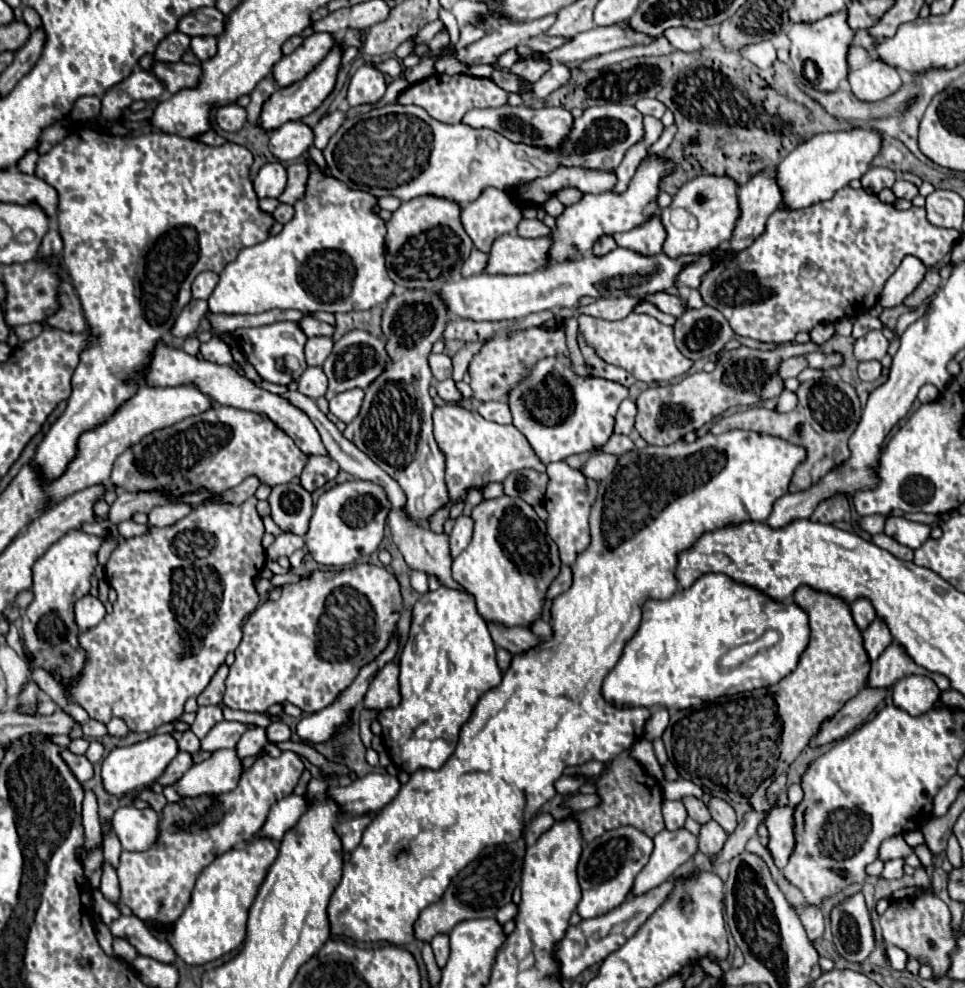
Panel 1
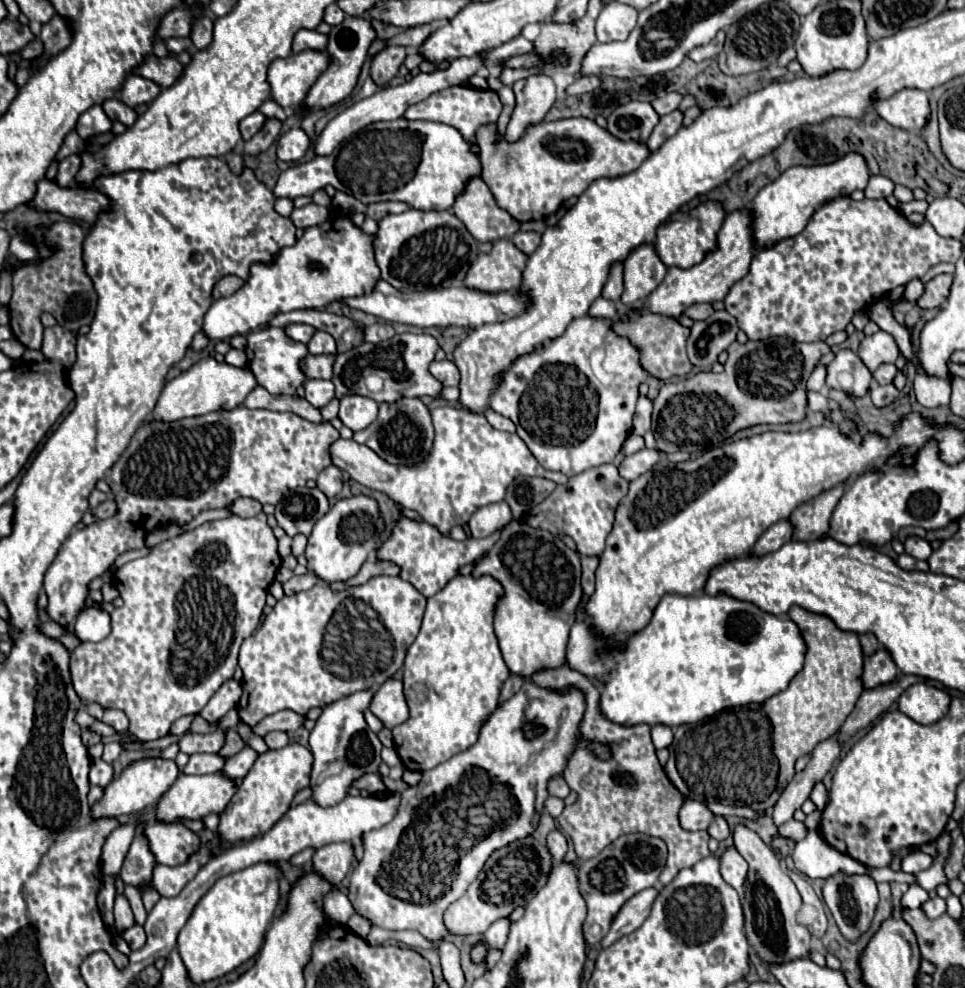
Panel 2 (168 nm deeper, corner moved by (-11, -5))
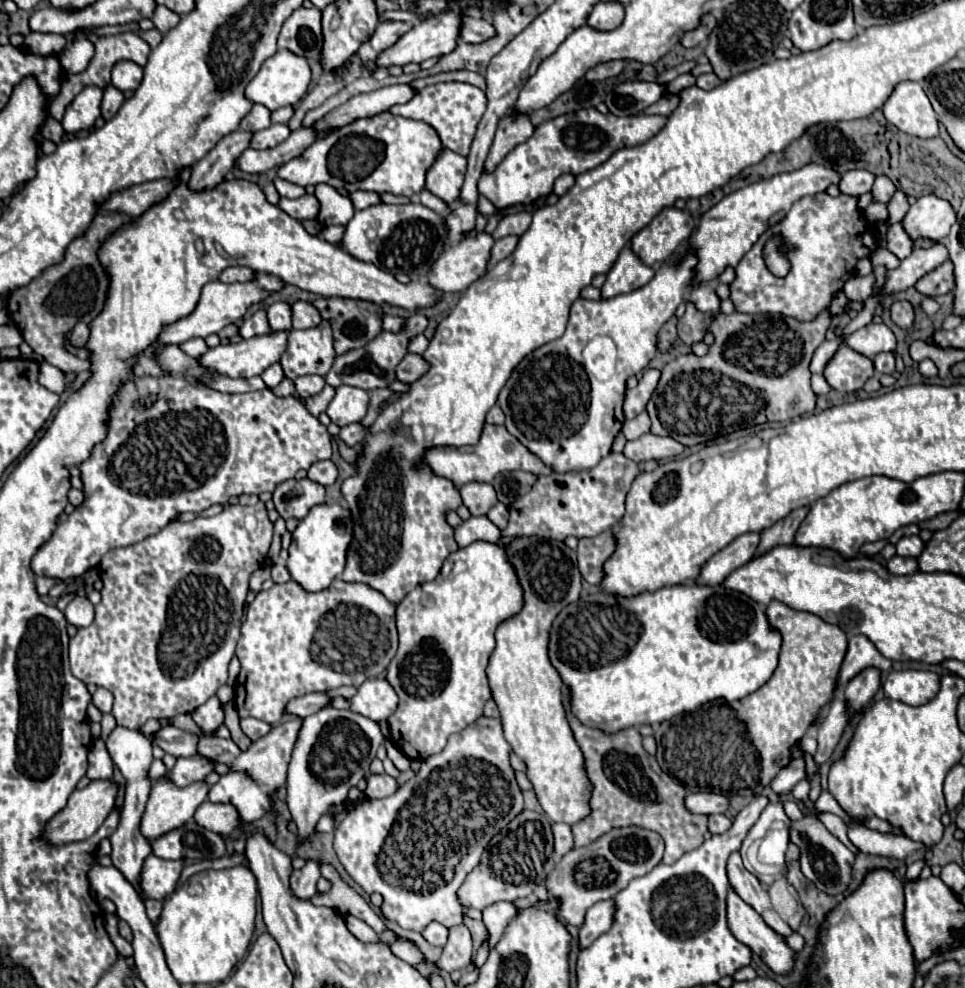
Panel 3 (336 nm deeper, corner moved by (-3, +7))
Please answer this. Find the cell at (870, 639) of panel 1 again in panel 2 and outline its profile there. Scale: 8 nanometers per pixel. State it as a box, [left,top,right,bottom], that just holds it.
[863,648,899,688]

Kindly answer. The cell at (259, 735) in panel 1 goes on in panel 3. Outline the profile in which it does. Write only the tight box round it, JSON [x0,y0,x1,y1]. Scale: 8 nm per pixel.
[165,756,211,788]

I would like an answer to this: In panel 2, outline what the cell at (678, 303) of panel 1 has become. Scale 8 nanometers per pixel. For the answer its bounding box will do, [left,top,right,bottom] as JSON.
[683,304,713,320]

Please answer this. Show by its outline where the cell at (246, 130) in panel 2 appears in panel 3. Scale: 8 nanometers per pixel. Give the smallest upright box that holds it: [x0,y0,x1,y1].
[241,104,271,132]

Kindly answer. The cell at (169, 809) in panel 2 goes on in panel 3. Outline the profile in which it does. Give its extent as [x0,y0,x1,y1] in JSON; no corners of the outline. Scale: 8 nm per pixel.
[139,778,207,842]

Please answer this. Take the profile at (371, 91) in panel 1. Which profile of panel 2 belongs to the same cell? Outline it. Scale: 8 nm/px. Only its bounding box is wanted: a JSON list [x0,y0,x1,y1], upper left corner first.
[371,46,405,86]

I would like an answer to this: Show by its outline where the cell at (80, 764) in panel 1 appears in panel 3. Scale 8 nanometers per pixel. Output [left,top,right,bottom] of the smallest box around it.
[87,739,113,780]

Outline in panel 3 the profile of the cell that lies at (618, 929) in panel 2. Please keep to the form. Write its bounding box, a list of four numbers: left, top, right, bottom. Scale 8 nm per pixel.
[579,900,613,948]

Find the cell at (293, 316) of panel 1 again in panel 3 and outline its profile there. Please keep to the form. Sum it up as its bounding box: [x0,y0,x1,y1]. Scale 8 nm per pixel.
[313,298,385,354]

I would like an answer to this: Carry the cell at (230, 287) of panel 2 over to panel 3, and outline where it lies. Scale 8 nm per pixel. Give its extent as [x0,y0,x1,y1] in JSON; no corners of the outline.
[219,266,257,282]

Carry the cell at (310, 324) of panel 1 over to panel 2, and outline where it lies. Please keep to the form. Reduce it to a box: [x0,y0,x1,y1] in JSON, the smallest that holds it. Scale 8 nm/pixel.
[285,324,317,344]

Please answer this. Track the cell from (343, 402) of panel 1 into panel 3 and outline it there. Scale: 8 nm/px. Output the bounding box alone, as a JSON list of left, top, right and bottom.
[327,386,369,428]

